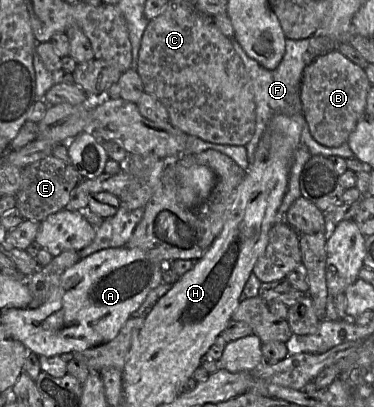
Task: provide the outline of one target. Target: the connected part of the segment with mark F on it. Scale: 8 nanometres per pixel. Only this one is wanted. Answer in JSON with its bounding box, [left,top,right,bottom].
[229,36,355,164]

